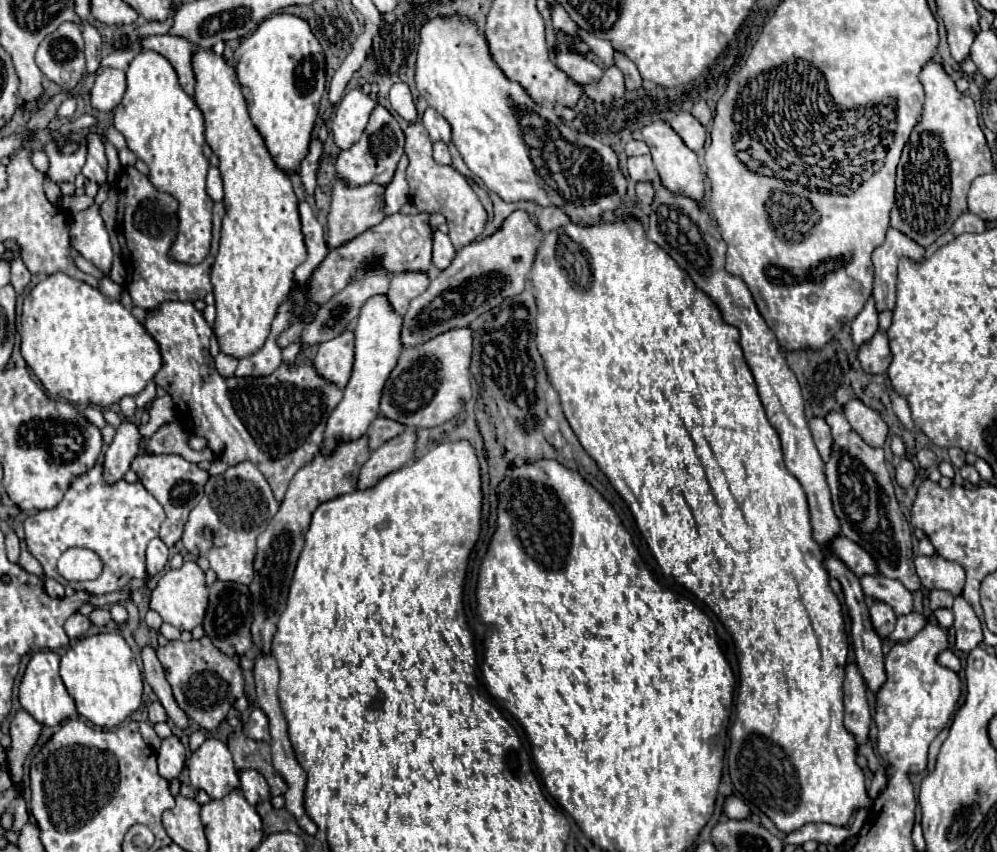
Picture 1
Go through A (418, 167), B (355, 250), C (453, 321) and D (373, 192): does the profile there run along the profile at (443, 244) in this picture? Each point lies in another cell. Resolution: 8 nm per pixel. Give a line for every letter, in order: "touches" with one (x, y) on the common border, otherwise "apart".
A: touches (452, 243)
B: touches (432, 249)
C: touches (449, 264)
D: apart

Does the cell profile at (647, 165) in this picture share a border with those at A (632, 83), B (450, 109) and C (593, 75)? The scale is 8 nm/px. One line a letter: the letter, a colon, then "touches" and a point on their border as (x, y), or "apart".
A: apart
B: touches (627, 178)
C: apart

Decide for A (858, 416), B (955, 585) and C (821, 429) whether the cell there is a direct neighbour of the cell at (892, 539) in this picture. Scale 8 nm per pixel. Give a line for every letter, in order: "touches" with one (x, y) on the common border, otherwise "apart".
A: touches (859, 435)
B: touches (916, 571)
C: touches (832, 439)

